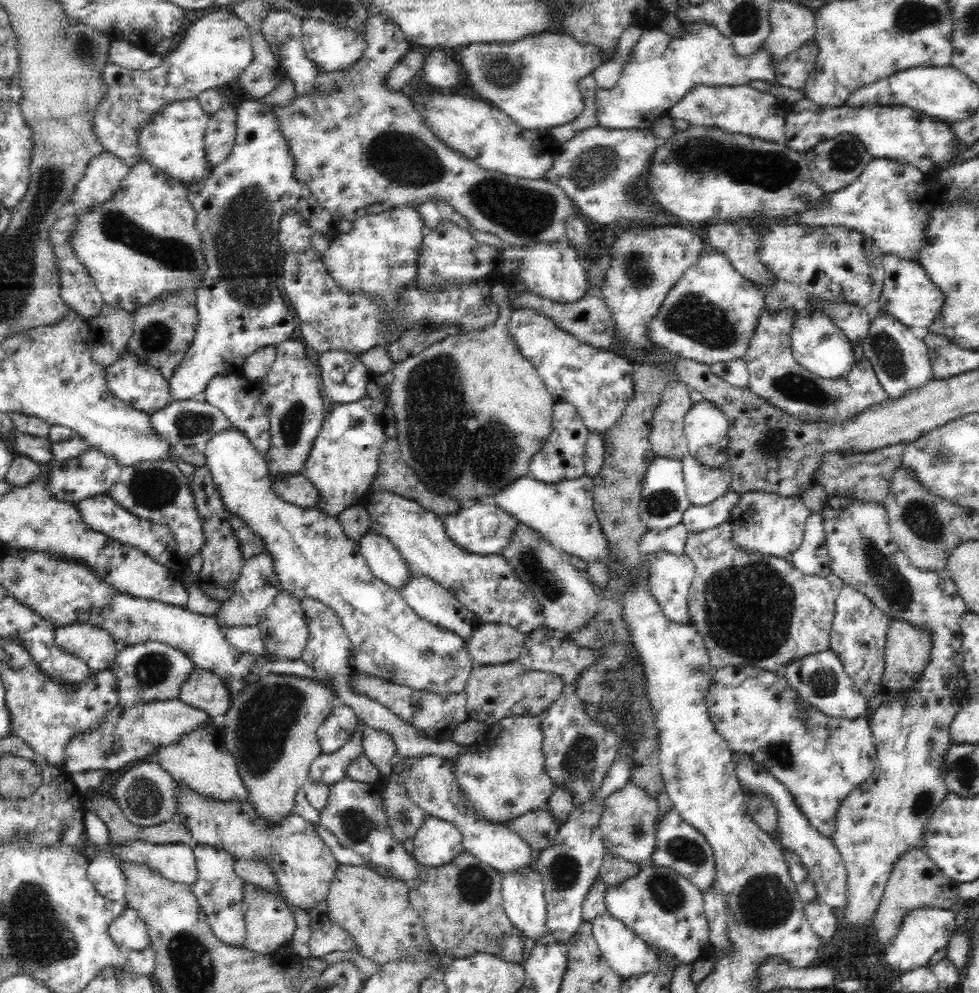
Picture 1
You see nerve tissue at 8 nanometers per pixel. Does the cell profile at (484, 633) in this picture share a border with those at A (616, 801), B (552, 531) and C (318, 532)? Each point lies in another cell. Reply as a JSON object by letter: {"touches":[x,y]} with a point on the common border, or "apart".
{"A":"apart","B":"apart","C":{"touches":[470,655]}}

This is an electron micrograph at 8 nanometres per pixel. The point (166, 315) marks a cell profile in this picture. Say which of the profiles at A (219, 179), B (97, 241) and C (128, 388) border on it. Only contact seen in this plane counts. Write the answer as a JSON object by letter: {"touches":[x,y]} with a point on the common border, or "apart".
{"A":{"touches":[192,338]},"B":{"touches":[163,297]},"C":{"touches":[146,364]}}

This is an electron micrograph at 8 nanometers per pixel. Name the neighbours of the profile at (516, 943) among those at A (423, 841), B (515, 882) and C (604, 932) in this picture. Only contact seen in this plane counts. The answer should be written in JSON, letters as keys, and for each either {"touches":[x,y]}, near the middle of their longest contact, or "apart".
{"A":{"touches":[441,865]},"B":{"touches":[505,912]},"C":"apart"}

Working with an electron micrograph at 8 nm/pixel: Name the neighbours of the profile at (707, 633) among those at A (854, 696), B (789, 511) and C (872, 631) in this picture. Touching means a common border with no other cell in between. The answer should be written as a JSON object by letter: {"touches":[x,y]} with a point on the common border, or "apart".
{"A":{"touches":[802,656]},"B":{"touches":[751,551]},"C":{"touches":[831,621]}}

